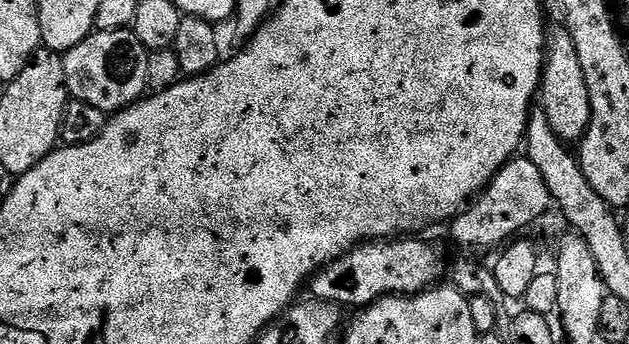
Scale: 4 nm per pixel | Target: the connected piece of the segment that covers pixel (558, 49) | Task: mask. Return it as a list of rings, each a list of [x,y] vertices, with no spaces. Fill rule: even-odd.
[[[559,25],[548,32],[545,55],[541,72],[541,110],[549,117],[549,125],[559,139],[568,145],[578,144],[589,129],[591,120],[589,85],[585,85],[585,73],[581,69],[580,58],[577,57],[570,32],[564,26]]]

